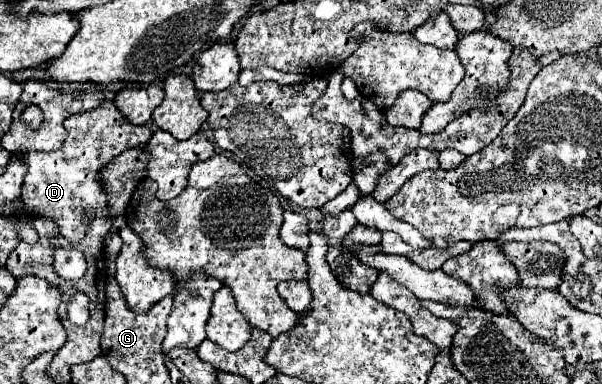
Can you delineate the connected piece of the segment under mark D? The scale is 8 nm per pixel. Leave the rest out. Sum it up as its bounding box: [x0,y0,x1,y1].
[17,101,153,245]

